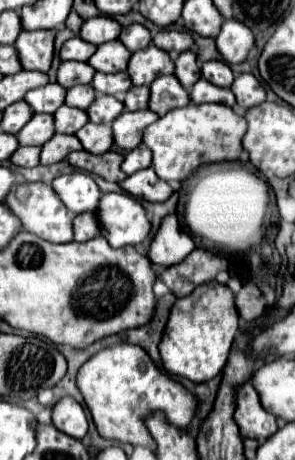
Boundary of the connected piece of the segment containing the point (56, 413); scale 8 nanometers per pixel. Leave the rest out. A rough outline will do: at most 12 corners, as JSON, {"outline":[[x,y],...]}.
{"outline":[[64,397],[54,405],[52,423],[66,435],[84,439],[86,413]]}

